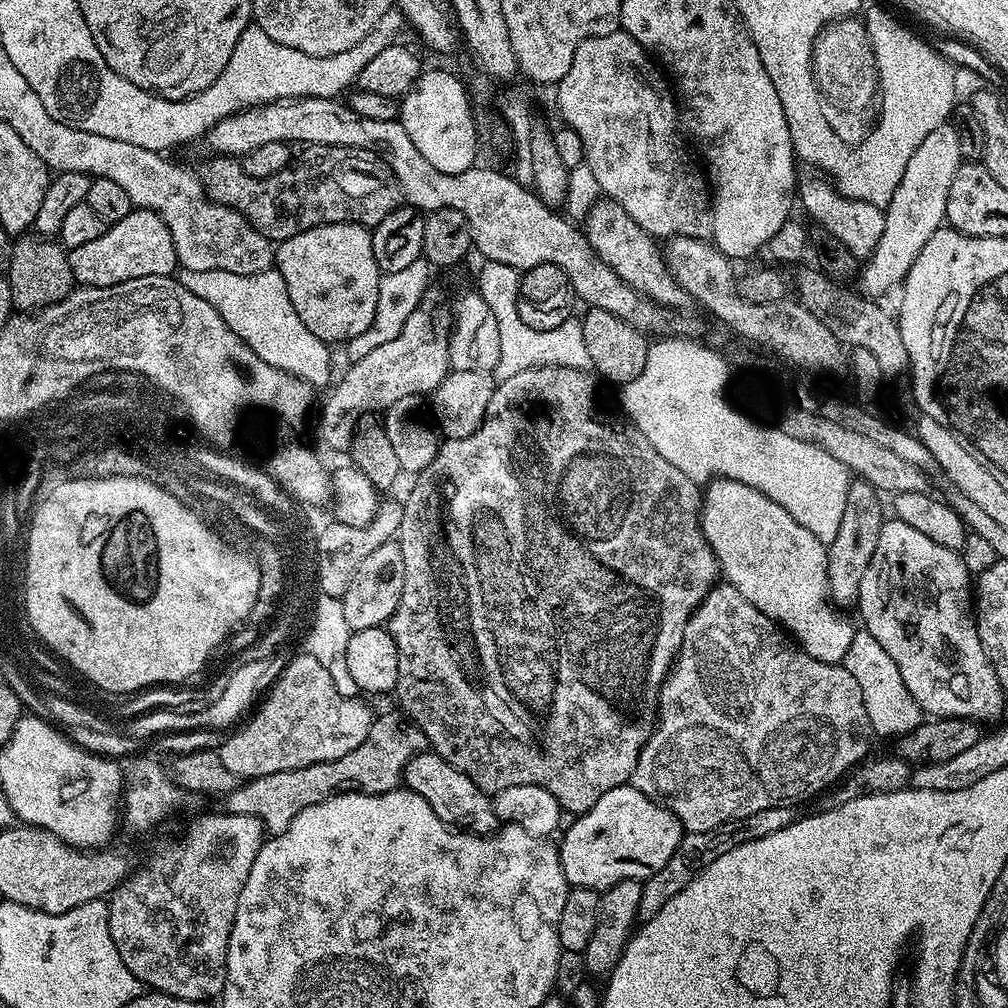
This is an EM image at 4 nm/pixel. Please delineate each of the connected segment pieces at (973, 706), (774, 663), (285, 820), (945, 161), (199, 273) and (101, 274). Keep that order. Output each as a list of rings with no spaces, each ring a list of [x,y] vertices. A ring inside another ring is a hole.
[[[885,519],[874,558],[860,580],[859,608],[864,619],[863,631],[878,638],[882,650],[894,658],[894,666],[898,666],[898,674],[902,674],[902,682],[906,682],[906,690],[910,690],[914,702],[918,702],[921,713],[932,718],[959,716],[962,720],[977,722],[1001,719],[1006,689],[998,682],[994,666],[988,663],[978,638],[974,584],[957,549],[938,546],[938,542],[914,530],[914,526],[906,526],[906,522]]]
[[[727,582],[717,583],[693,610],[678,659],[665,676],[664,686],[660,690],[658,716],[658,730],[653,731],[651,740],[640,751],[640,761],[632,772],[630,783],[657,804],[670,809],[680,820],[685,833],[709,832],[750,814],[758,814],[758,810],[791,805],[796,802],[792,800],[802,799],[807,792],[820,792],[827,784],[835,785],[869,755],[868,743],[874,739],[870,718],[866,714],[866,702],[862,702],[862,689],[858,682],[854,682],[854,674],[850,674],[843,663],[826,664],[810,658],[810,654],[806,654],[783,628],[766,618],[766,614],[762,614],[750,602],[746,602],[746,598],[742,598],[742,594],[738,594],[738,590],[734,590],[734,586]]]
[[[388,712],[385,716],[377,715],[366,740],[344,757],[302,769],[254,777],[241,783],[227,793],[227,811],[238,816],[256,816],[269,833],[279,834],[288,829],[292,819],[303,808],[337,795],[341,790],[391,792],[392,789],[401,787],[404,767],[418,753],[425,751],[426,741],[417,724],[413,724],[407,715],[396,712]]]
[[[950,122],[939,124],[934,130],[930,130],[921,146],[915,148],[903,171],[901,182],[895,188],[890,202],[885,205],[882,235],[874,252],[863,261],[858,272],[858,281],[860,280],[863,292],[868,294],[867,297],[880,298],[878,296],[890,288],[899,287],[922,246],[945,223],[950,183],[963,158],[958,132]]]
[[[183,270],[178,279],[186,290],[190,290],[190,294],[198,294],[198,298],[210,302],[210,306],[222,316],[222,322],[226,322],[226,326],[246,346],[250,346],[262,362],[313,386],[329,383],[328,375],[332,372],[329,345],[306,330],[306,322],[298,318],[298,310],[294,310],[294,302],[290,302],[290,294],[280,272],[230,274],[226,270]]]
[[[133,207],[132,212],[117,224],[108,224],[104,233],[94,238],[94,242],[71,249],[68,261],[73,281],[85,288],[109,288],[127,280],[170,276],[178,268],[174,238],[170,238],[166,222],[162,222],[157,212],[138,207]]]

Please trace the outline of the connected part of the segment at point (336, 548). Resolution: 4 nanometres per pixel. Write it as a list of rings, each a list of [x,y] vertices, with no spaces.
[[[385,499],[379,505],[376,516],[365,528],[337,523],[336,532],[328,532],[325,536],[317,535],[317,561],[320,565],[319,573],[321,575],[319,582],[323,584],[326,594],[330,598],[342,598],[346,594],[356,573],[356,567],[360,565],[362,558],[366,558],[371,552],[378,550],[378,546],[389,543],[399,533],[403,513],[404,509],[399,499],[397,501],[386,501]]]

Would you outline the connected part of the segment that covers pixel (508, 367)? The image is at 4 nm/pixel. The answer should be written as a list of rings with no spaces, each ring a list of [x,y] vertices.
[[[487,261],[480,272],[480,296],[490,307],[494,320],[498,323],[498,336],[501,343],[499,350],[498,366],[492,373],[493,381],[500,383],[509,378],[514,378],[527,368],[540,368],[544,364],[558,366],[559,368],[578,368],[581,370],[589,367],[586,342],[582,338],[582,326],[580,320],[569,318],[562,322],[562,326],[554,326],[554,330],[534,330],[526,326],[517,312],[517,290],[520,289],[519,271],[504,263]]]

